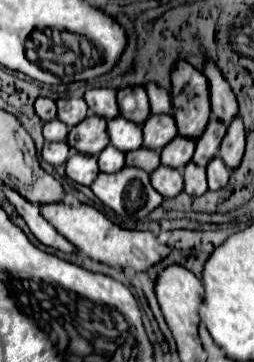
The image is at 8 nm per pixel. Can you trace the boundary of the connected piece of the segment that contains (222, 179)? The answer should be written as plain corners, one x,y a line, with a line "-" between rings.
218,155
208,163
206,175
208,175
208,187
212,191
222,189
228,183
228,167
224,165
224,161

